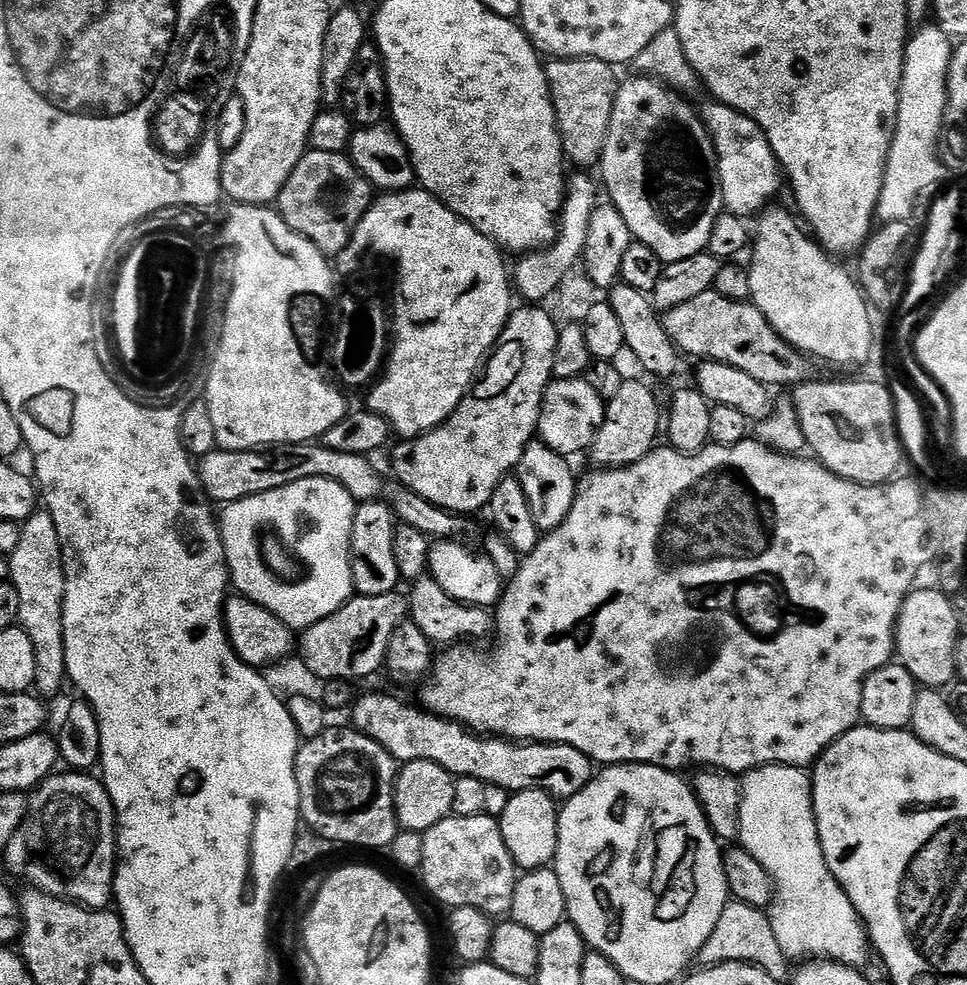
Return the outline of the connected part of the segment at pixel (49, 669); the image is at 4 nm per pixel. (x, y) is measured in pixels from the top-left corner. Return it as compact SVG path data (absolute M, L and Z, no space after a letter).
M37 510L23 521L22 539L18 550L12 552L8 570L10 583L18 590L19 627L34 646L35 691L44 698L56 696L68 680L64 641L64 551L54 518L46 510Z

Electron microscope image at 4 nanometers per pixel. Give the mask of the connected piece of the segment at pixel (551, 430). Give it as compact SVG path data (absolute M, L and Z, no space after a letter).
M588 378L553 379L544 391L544 401L540 407L539 439L560 456L574 458L579 452L587 453L604 424L605 407L605 397L600 397L599 390Z

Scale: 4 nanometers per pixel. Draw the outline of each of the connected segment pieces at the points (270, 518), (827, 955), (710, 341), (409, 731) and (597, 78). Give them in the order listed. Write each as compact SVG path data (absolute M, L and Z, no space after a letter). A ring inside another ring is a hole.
M306 478L302 482L290 482L290 486L282 486L278 490L266 490L262 494L254 494L236 500L232 504L223 505L221 512L224 513L219 513L218 523L231 587L247 600L252 600L258 606L270 610L270 614L274 614L285 626L293 630L303 630L322 622L330 614L338 611L343 604L348 603L354 595L352 531L357 507L357 501L353 500L352 495L345 488L338 486L338 482L326 478ZM271 522L280 528L284 539L292 544L292 548L296 548L296 551L307 557L309 564L312 564L313 580L308 580L307 584L296 588L280 587L272 576L265 575L265 570L260 566L259 557L256 555L255 535L260 524Z
M768 764L765 768L754 768L743 777L740 806L738 844L745 848L755 860L762 862L766 874L772 879L773 898L767 915L774 934L788 958L823 958L846 964L850 968L863 969L870 956L868 929L842 886L830 874L826 866L824 851L816 825L812 805L812 778L805 769L789 768L786 764Z
M713 290L663 313L662 323L668 337L685 357L697 356L700 362L717 360L729 364L746 370L750 378L758 378L758 382L769 386L809 383L813 361L793 344L787 344L751 302L722 298L722 294Z
M372 692L353 706L350 724L357 732L374 738L374 742L378 742L378 746L387 750L397 762L434 762L445 768L454 778L482 778L482 782L494 782L494 786L502 786L509 794L542 790L557 801L563 802L578 794L578 790L582 790L592 781L593 760L574 750L574 746L513 743L503 738L485 738L483 735L473 734L463 724L416 708L403 704L396 696Z
M552 58L547 61L546 71L548 89L552 91L552 105L556 111L556 125L560 131L560 141L564 147L565 157L571 163L573 160L580 170L595 169L604 156L606 138L610 130L610 118L614 114L614 102L618 87L617 69L601 60L557 60Z

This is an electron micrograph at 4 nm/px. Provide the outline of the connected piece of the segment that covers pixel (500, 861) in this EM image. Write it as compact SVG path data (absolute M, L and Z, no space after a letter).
M450 815L438 822L431 830L423 833L422 862L419 871L424 872L424 884L428 892L436 900L449 904L449 909L477 908L487 912L493 918L511 913L514 886L518 879L518 869L512 861L510 850L506 850L506 842L502 838L499 819L491 816L466 818L465 816Z

